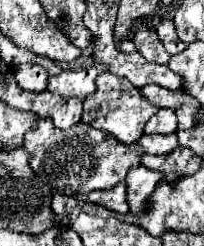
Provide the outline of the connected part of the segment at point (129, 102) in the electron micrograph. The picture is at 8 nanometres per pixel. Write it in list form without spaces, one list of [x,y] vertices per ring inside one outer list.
[[[110,72],[100,74],[98,82],[96,82],[98,90],[96,94],[92,94],[90,98],[84,100],[84,114],[82,120],[90,122],[94,128],[104,130],[108,134],[112,134],[114,138],[118,138],[120,142],[136,142],[142,134],[144,134],[144,126],[150,120],[150,116],[154,116],[158,112],[156,106],[152,106],[136,86],[132,86],[130,82],[126,82],[126,78],[114,76]]]

